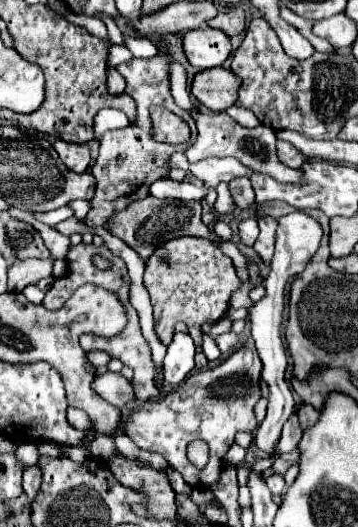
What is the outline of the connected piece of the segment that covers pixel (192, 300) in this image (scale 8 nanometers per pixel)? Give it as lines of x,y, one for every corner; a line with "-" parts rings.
183,236
165,242
155,250
155,254
151,254
151,258
147,258
143,284
151,296
157,338
167,346
175,332
175,324
185,322
195,345
200,347
201,327
227,312
229,298
239,286
239,278
231,258
227,258
217,244
209,238

